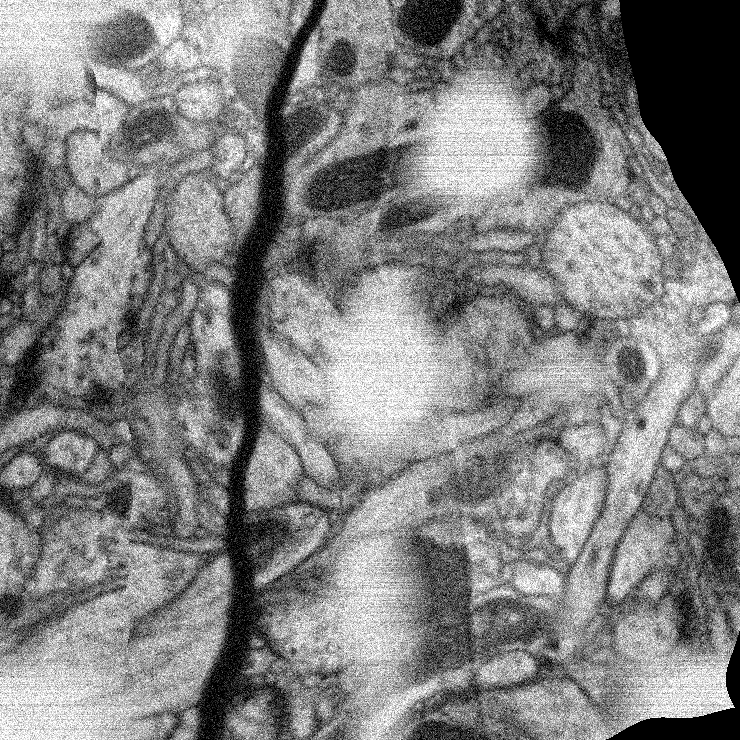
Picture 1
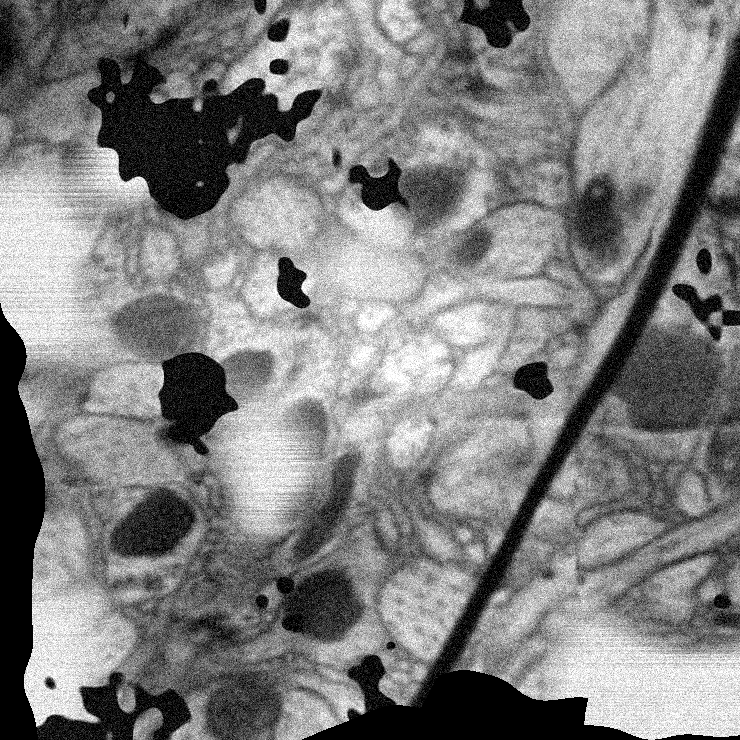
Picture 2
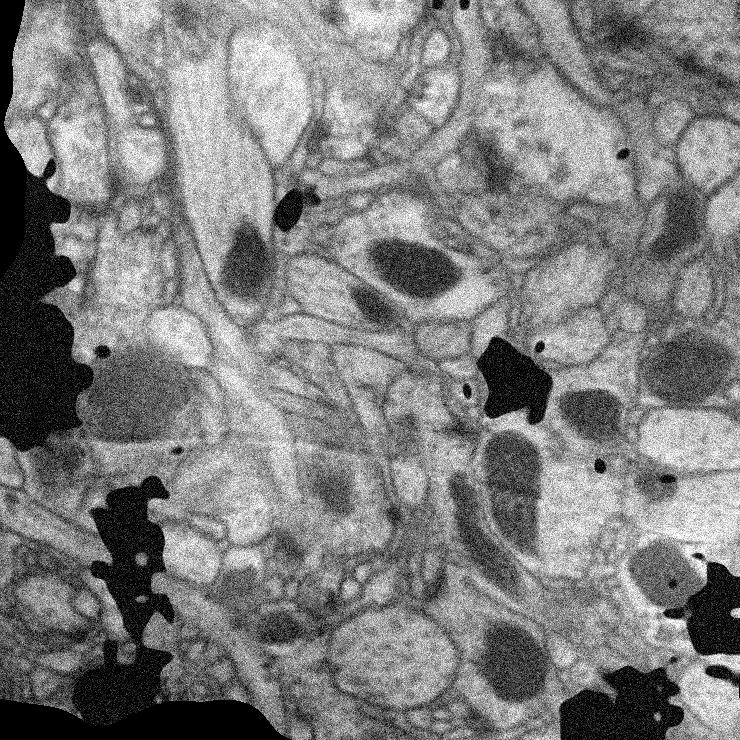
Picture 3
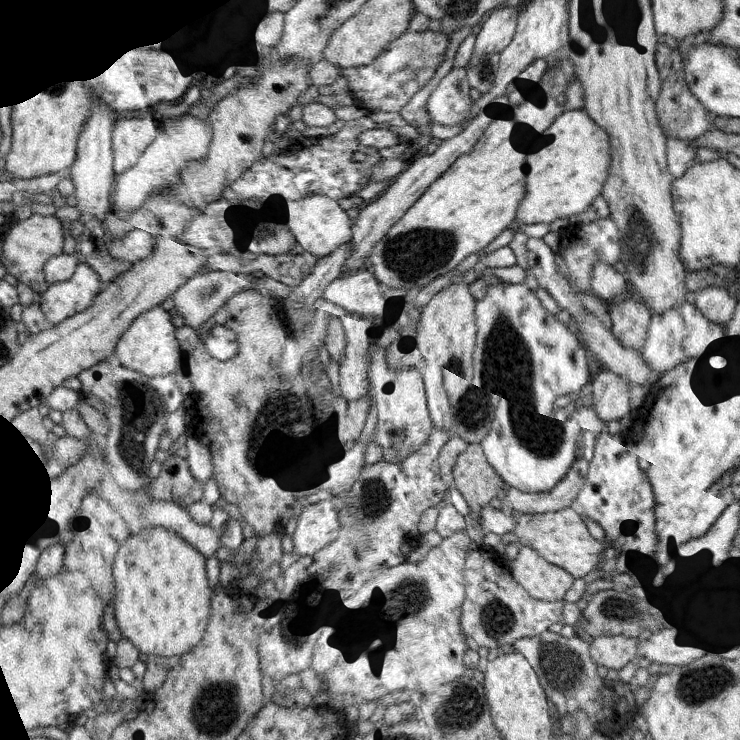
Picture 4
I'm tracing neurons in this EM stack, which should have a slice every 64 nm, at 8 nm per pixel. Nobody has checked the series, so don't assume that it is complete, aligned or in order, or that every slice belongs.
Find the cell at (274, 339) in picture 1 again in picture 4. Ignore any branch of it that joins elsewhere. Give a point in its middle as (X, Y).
(403, 421)

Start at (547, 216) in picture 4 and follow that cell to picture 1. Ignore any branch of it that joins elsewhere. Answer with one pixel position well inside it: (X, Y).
(80, 656)

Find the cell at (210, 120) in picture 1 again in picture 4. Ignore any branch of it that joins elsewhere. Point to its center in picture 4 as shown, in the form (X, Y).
(612, 651)

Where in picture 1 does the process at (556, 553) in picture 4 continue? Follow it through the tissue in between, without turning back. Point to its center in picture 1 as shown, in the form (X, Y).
(194, 220)

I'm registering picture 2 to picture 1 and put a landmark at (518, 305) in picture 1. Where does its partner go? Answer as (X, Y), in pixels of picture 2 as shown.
(445, 518)

